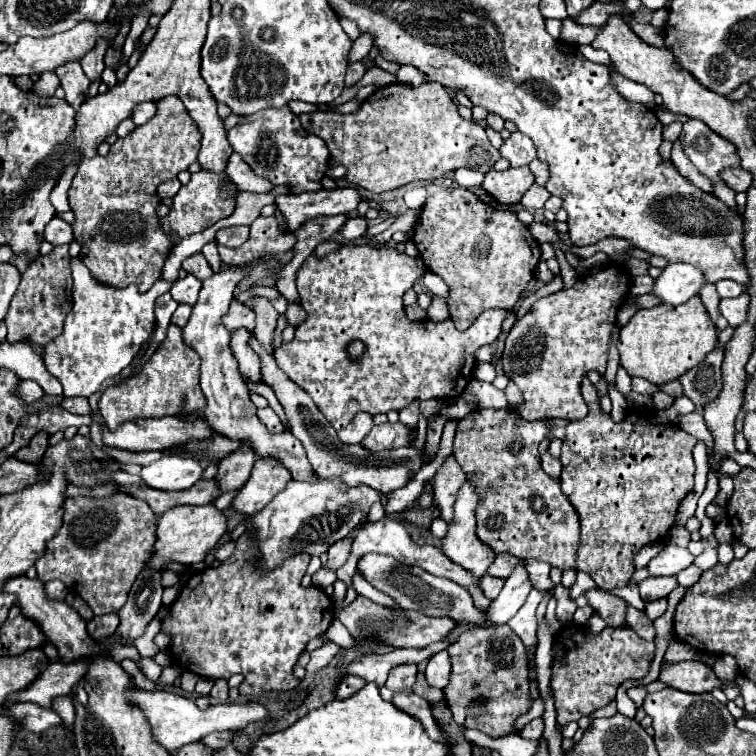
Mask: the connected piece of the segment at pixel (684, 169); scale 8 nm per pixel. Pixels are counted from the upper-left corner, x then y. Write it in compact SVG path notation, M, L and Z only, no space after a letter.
M679 140L673 142L671 160L673 160L673 164L677 166L677 170L679 170L687 180L691 180L693 184L697 184L697 188L701 188L701 190L705 190L705 192L711 192L709 184L705 184L705 178L703 178L703 176L697 176L697 170L693 170L693 164L689 164L689 158L685 156Z

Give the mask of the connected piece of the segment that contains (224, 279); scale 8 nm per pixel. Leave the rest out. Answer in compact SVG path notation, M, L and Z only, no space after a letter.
M217 272L209 280L205 280L199 292L199 300L193 306L191 318L183 328L185 344L193 346L193 350L201 356L201 388L207 398L207 408L203 416L209 416L209 424L213 424L213 428L217 428L217 432L227 438L253 440L257 456L277 456L285 464L285 468L293 472L295 480L311 480L313 468L309 468L309 460L305 456L301 440L297 440L291 432L273 436L257 420L257 408L249 398L249 388L241 380L241 374L237 372L237 360L233 360L233 354L229 352L229 330L221 324L221 316L225 314L225 308L229 308L235 286L245 276L247 272Z

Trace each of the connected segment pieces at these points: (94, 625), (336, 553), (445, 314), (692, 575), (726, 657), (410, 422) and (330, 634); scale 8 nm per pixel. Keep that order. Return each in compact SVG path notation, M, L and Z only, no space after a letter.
M105 614L105 616L95 616L87 622L87 632L89 636L99 642L107 636L111 636L119 626L119 616L117 614Z
M343 538L343 540L339 540L339 542L335 542L331 548L329 548L329 560L327 560L327 566L325 568L329 568L329 570L339 570L343 564L345 564L345 560L349 558L349 552L351 552L351 538Z
M433 298L431 306L427 308L427 318L433 322L443 322L449 318L449 310L447 310L447 302L443 298Z
M691 564L689 568L681 570L681 572L679 572L675 578L677 578L677 582L679 582L681 586L689 588L689 586L693 586L693 584L699 580L699 576L701 576L701 570L699 570L695 564Z
M723 654L713 666L713 671L720 680L731 680L737 674L737 660L731 654Z
M413 400L411 404L407 404L405 408L401 408L403 412L399 412L399 420L405 424L405 426L409 426L411 430L415 430L417 428L417 418L419 418L419 402L417 400Z
M338 619L333 620L331 626L326 631L326 636L339 647L341 646L345 649L355 647L355 641L348 633L346 627Z

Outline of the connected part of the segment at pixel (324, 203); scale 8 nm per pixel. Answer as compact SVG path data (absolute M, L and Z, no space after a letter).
M355 186L321 190L321 192L303 192L301 196L277 196L279 210L285 216L287 230L297 230L305 220L315 216L333 216L347 214L357 208L361 202L361 190Z

